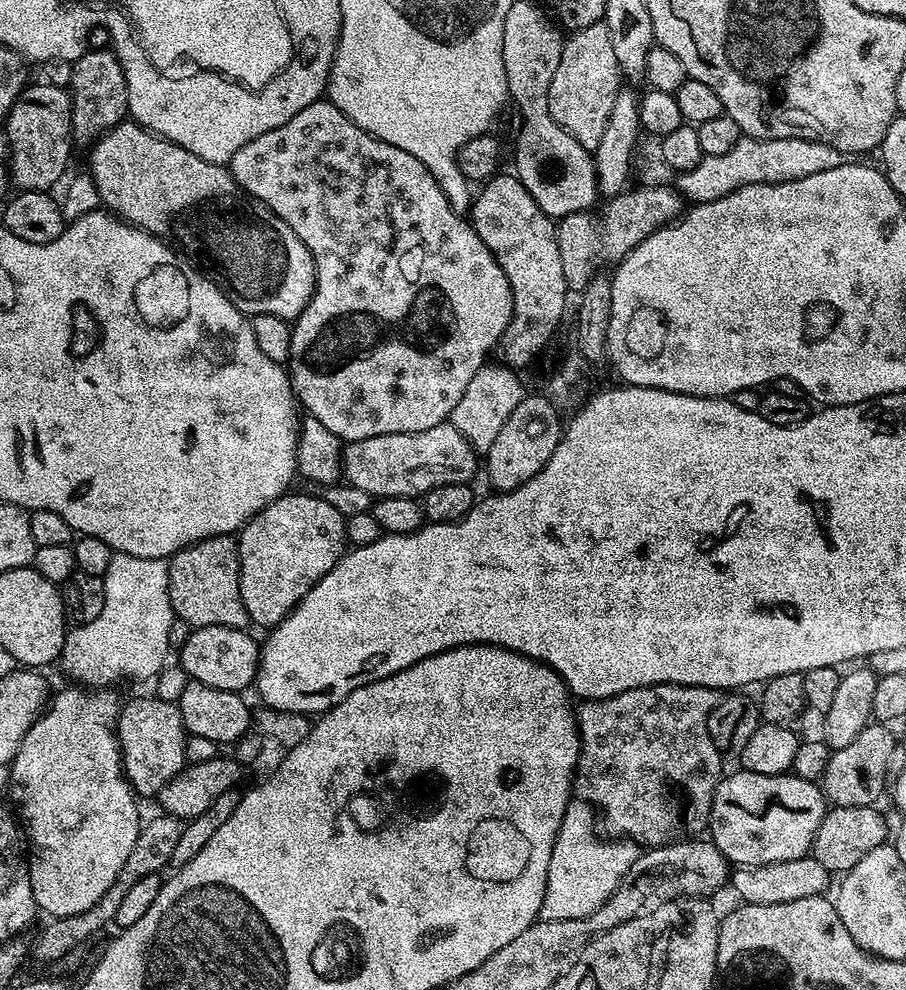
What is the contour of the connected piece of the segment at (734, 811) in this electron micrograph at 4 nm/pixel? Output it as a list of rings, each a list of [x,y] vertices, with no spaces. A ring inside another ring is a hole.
[[[743,770],[735,771],[729,774],[728,780],[726,776],[717,783],[707,823],[707,827],[712,828],[710,833],[712,844],[718,846],[718,850],[722,850],[729,865],[753,868],[770,862],[790,862],[794,858],[809,855],[812,851],[814,834],[818,834],[818,826],[826,811],[821,785],[791,774],[771,776]]]

